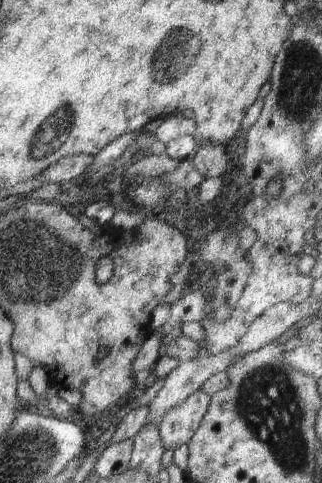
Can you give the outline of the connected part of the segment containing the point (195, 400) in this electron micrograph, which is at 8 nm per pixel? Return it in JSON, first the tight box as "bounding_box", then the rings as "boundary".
{"bounding_box":[157,389,211,450],"boundary":[[[200,389],[162,416],[157,428],[165,450],[176,450],[190,442],[200,428],[210,402],[211,396]]]}

